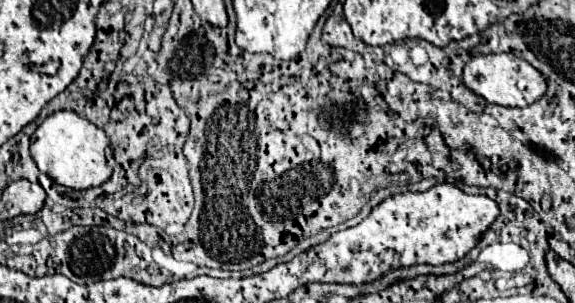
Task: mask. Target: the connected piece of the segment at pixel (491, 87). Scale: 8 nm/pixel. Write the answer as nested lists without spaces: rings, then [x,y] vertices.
[[[487,54],[487,56],[475,56],[471,62],[463,68],[463,82],[469,90],[483,96],[485,100],[499,104],[499,106],[529,106],[535,100],[539,100],[547,92],[547,82],[543,74],[533,68],[523,58],[517,58],[513,54]]]

